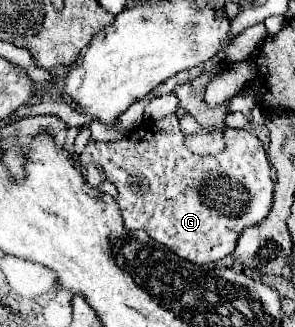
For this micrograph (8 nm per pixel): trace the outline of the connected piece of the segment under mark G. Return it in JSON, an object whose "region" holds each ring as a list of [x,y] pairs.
{"region":[[[168,115],[168,117],[160,119],[160,121],[146,121],[144,127],[126,133],[126,137],[120,139],[120,141],[116,141],[116,143],[88,141],[88,145],[86,145],[84,151],[80,153],[80,161],[82,161],[82,165],[88,163],[88,161],[98,163],[98,167],[104,171],[106,179],[110,179],[110,181],[116,185],[116,189],[118,189],[116,201],[118,201],[118,205],[120,205],[120,209],[122,209],[122,217],[124,217],[126,229],[144,229],[154,241],[166,245],[166,247],[172,249],[176,255],[180,255],[180,257],[184,257],[184,259],[190,259],[190,261],[196,263],[196,265],[206,265],[206,263],[212,263],[212,261],[218,261],[218,259],[230,255],[230,253],[234,251],[234,247],[236,247],[236,241],[238,241],[240,233],[242,233],[246,227],[260,223],[260,221],[268,215],[268,211],[270,211],[270,207],[272,207],[270,161],[268,161],[268,157],[266,157],[266,151],[264,151],[260,139],[258,139],[252,131],[248,131],[248,129],[224,129],[224,141],[226,141],[226,149],[224,149],[224,153],[220,153],[220,155],[216,155],[216,157],[198,157],[198,155],[192,155],[192,153],[184,147],[184,135],[180,133],[180,125],[178,125],[176,115]]]}

